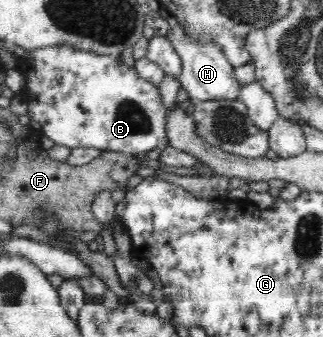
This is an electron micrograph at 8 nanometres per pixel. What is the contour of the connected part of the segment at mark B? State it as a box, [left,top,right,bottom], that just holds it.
[16,45,169,156]

